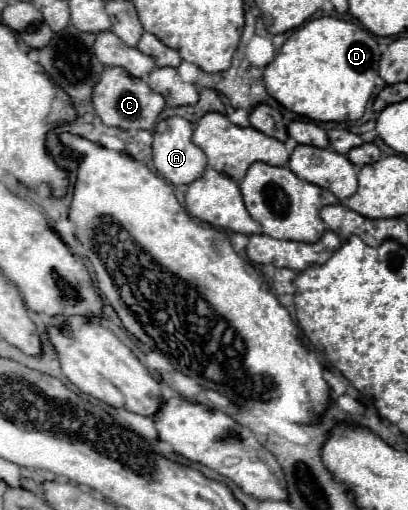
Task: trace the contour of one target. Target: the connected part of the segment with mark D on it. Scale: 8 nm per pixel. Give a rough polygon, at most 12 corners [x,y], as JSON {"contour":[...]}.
{"contour":[[340,18],[302,24],[264,68],[284,108],[362,118],[380,50]]}

